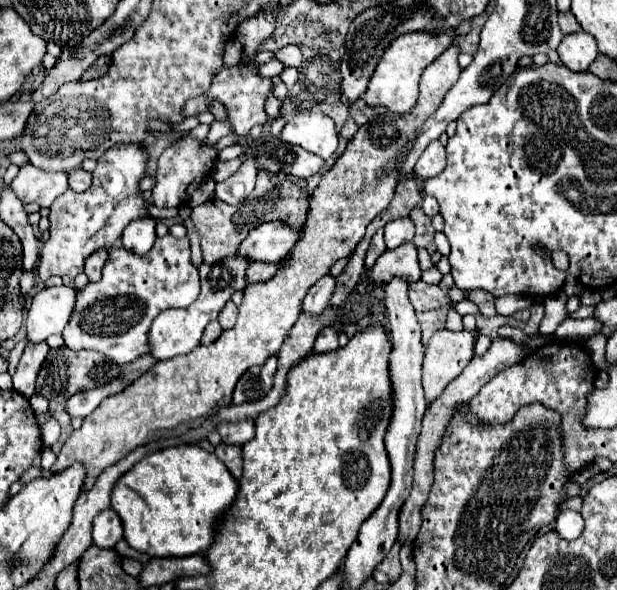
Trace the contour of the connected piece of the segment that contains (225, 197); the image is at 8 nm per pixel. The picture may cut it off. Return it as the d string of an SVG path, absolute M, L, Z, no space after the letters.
M246 157L246 161L240 165L240 169L234 175L230 175L226 181L220 181L216 185L218 199L228 205L238 205L240 201L244 201L244 197L248 197L248 193L252 193L256 175L258 175L256 161Z

